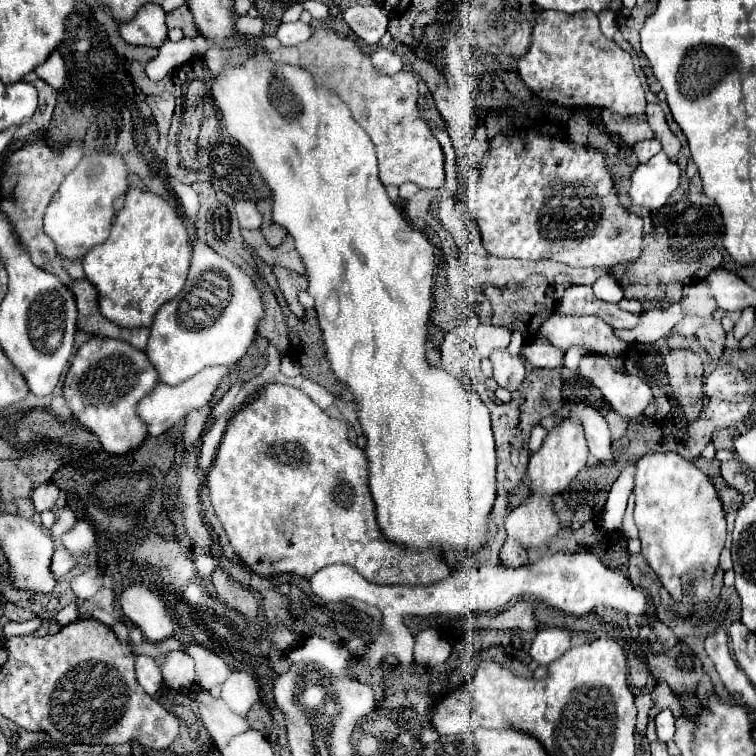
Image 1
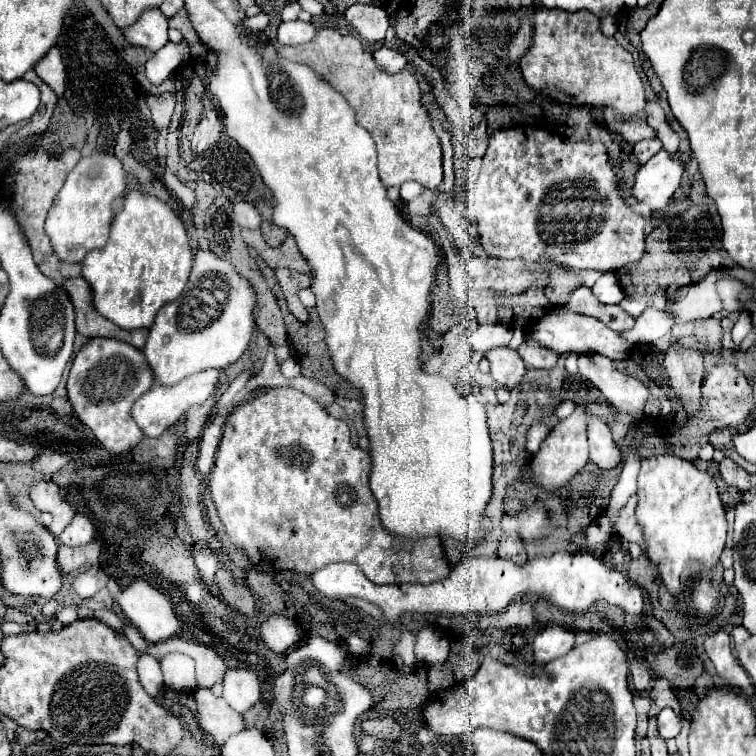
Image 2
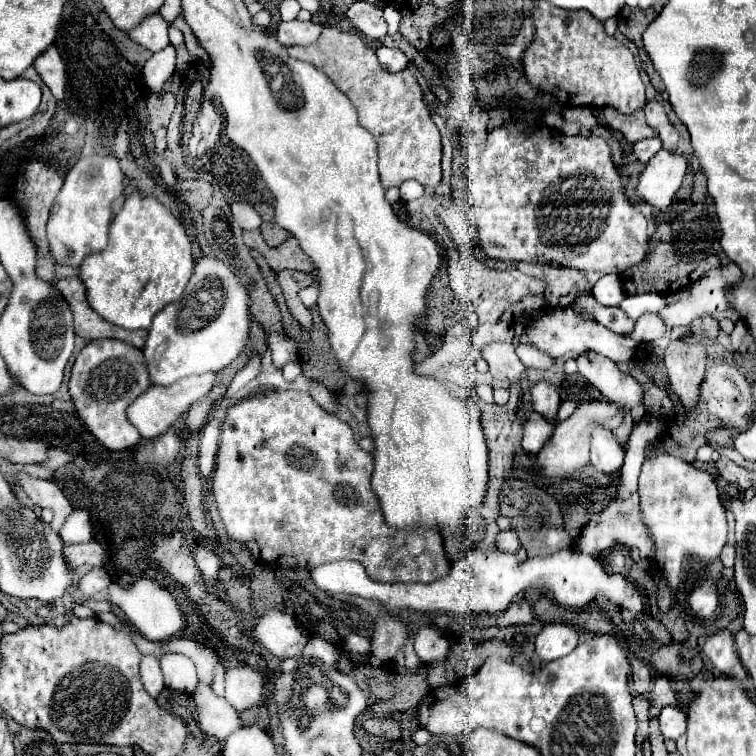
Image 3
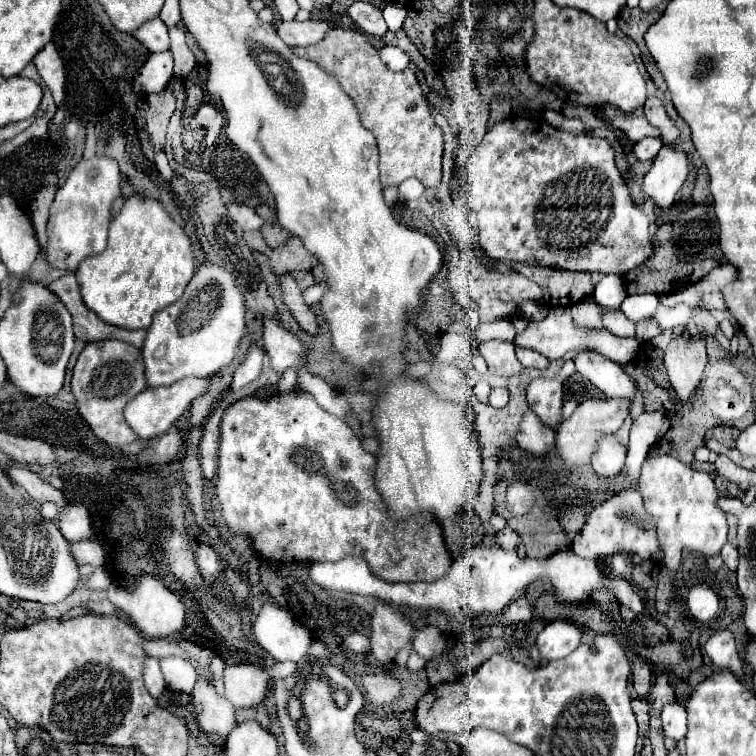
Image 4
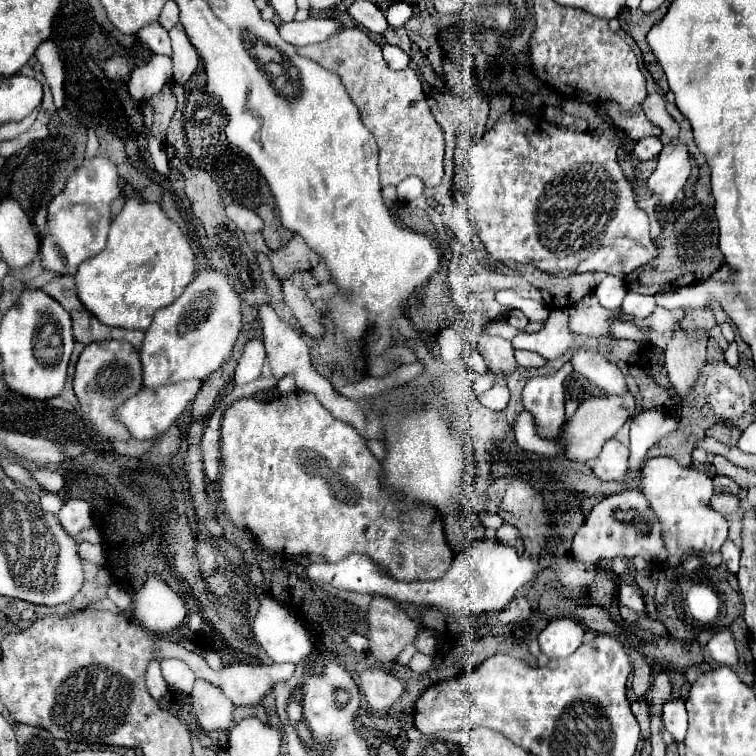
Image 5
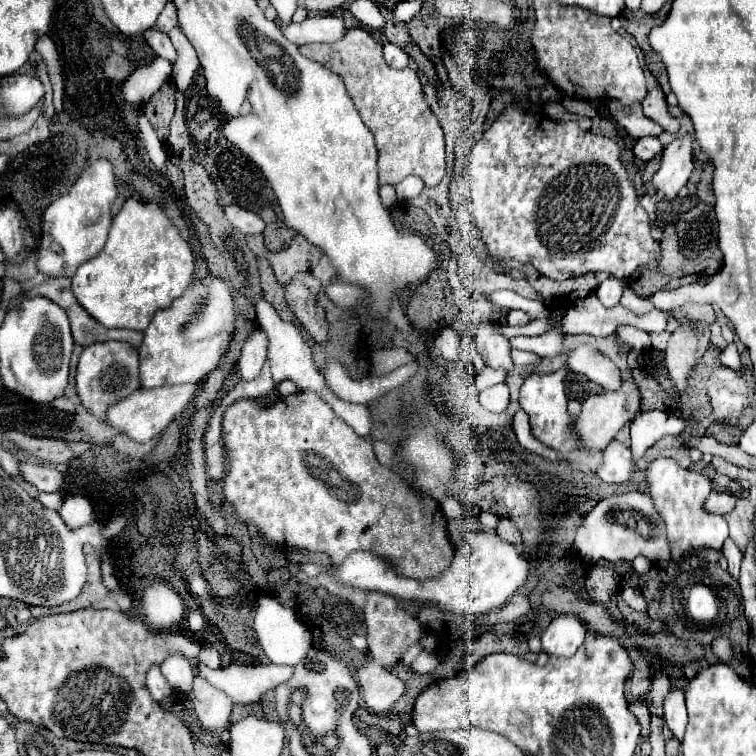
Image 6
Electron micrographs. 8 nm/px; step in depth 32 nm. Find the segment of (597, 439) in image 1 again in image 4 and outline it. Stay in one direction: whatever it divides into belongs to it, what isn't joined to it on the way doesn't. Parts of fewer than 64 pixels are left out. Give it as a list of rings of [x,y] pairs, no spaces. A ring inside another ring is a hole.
[[[612,434],[598,438],[598,450],[592,454],[592,468],[604,478],[614,478],[622,474],[626,446],[622,446]]]

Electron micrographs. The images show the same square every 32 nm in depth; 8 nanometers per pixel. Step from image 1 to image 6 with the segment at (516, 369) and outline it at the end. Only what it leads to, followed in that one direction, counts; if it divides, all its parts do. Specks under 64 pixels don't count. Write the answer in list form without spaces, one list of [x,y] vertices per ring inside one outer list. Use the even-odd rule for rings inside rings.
[[[484,320],[478,326],[476,344],[478,352],[490,368],[514,368],[514,360],[510,356],[510,342],[502,334],[494,332],[494,320]]]

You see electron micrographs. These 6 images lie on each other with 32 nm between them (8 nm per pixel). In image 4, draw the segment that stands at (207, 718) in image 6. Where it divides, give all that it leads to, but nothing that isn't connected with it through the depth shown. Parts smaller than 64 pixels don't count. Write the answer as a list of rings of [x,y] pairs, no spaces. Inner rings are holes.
[[[206,680],[196,682],[192,702],[196,706],[196,720],[206,734],[226,738],[238,726],[234,706],[224,696],[216,694],[210,682]]]

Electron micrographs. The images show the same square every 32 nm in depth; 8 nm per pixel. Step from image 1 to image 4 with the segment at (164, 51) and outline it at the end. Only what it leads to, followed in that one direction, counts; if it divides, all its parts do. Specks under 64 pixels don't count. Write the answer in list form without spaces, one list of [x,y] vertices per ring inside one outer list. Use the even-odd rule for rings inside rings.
[[[172,50],[152,54],[146,64],[134,76],[134,92],[138,94],[156,94],[162,92],[166,82],[172,78],[174,56]]]

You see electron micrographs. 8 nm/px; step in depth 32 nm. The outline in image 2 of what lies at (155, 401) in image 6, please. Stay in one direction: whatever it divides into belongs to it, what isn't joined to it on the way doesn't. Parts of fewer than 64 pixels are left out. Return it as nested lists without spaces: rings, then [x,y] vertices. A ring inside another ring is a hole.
[[[212,368],[212,370],[204,370],[204,372],[200,372],[200,374],[194,374],[194,376],[186,378],[186,380],[182,380],[182,382],[178,382],[176,386],[160,386],[160,384],[154,384],[154,386],[134,404],[132,416],[134,416],[134,420],[138,422],[138,426],[144,430],[146,436],[156,438],[156,436],[160,436],[164,430],[168,430],[172,424],[176,424],[192,406],[204,404],[204,402],[212,396],[212,392],[214,392],[214,388],[216,388],[216,384],[218,384],[218,378],[220,378],[222,374],[224,374],[224,370]]]

